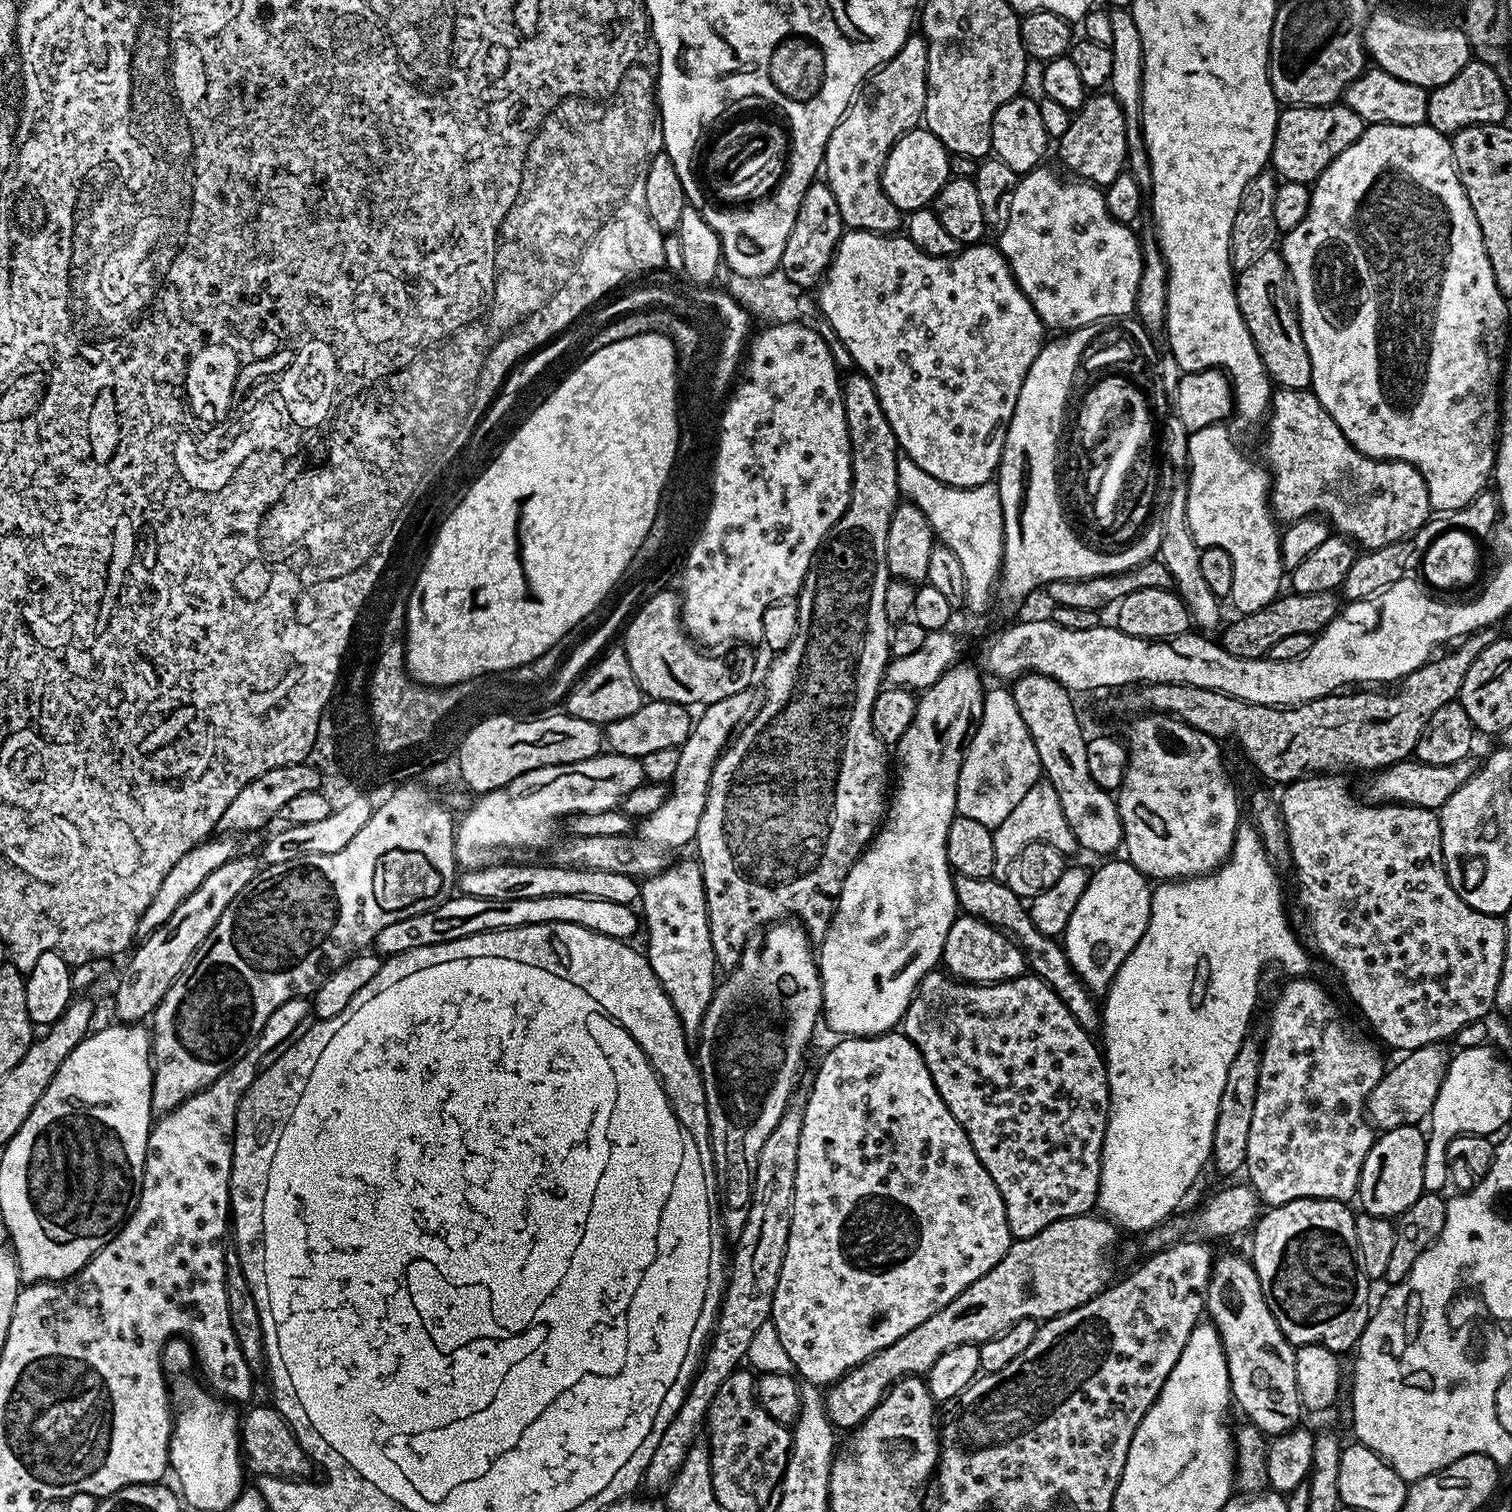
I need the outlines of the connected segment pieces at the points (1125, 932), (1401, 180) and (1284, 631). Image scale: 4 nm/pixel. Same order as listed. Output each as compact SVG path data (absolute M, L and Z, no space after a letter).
M1112 858L1101 864L1104 865L1097 872L1089 875L1086 894L1078 898L1078 906L1074 906L1074 914L1070 914L1070 922L1062 937L1070 966L1074 966L1078 978L1082 978L1094 994L1107 993L1122 962L1126 962L1130 950L1134 950L1142 938L1150 922L1152 905L1149 881L1127 858Z
M1427 122L1415 124L1414 126L1402 126L1401 124L1368 124L1364 132L1354 142L1354 146L1346 146L1326 170L1310 188L1310 202L1302 222L1294 226L1294 230L1283 233L1282 255L1288 267L1288 278L1291 291L1294 293L1296 311L1300 317L1300 329L1302 330L1302 342L1306 342L1306 354L1310 354L1310 366L1312 367L1311 392L1322 402L1322 406L1334 418L1338 430L1360 453L1370 457L1372 460L1401 460L1410 466L1414 466L1422 474L1426 481L1426 490L1430 498L1432 512L1436 514L1447 514L1456 512L1466 507L1479 492L1489 487L1490 477L1496 466L1496 449L1498 447L1498 429L1502 423L1502 373L1505 371L1504 347L1508 344L1508 304L1509 301L1498 290L1498 282L1494 282L1494 270L1490 270L1490 258L1486 258L1486 246L1482 242L1482 230L1478 226L1478 218L1474 218L1474 210L1470 206L1470 198L1466 198L1466 190L1458 178L1458 170L1454 166L1454 154L1452 153L1452 141L1445 133L1434 130Z
M1297 592L1281 594L1262 610L1237 615L1235 617L1237 620L1228 629L1227 627L1223 629L1225 632L1222 646L1238 658L1259 660L1267 657L1270 646L1275 646L1280 639L1288 637L1289 634L1320 633L1336 617L1338 611L1336 598L1338 600L1336 592L1319 592L1305 596Z

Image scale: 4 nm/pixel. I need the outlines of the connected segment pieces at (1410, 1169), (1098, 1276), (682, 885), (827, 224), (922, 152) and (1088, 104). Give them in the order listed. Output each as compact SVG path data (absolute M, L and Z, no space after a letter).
M1407 1124L1389 1132L1380 1132L1373 1139L1370 1154L1362 1162L1358 1201L1369 1216L1395 1218L1406 1211L1425 1191L1423 1188L1423 1166L1425 1165L1425 1133L1414 1124Z
M1085 1214L1050 1222L1046 1230L1030 1238L1013 1239L1006 1254L989 1272L982 1274L954 1302L942 1306L938 1314L930 1314L922 1326L914 1326L910 1334L902 1334L898 1342L890 1342L839 1380L827 1385L824 1411L836 1430L855 1430L882 1402L889 1388L907 1376L923 1377L946 1350L963 1344L985 1344L1002 1334L1014 1322L1053 1320L1063 1312L1074 1310L1113 1283L1112 1263L1116 1260L1118 1229L1100 1214Z
M689 858L673 868L672 865L665 867L664 871L647 877L640 884L638 908L642 913L643 927L644 924L648 927L648 964L654 970L662 990L670 998L685 1033L699 1033L718 983L718 965L710 942L699 863Z
M823 182L812 183L806 190L806 198L802 198L802 206L798 206L794 230L790 230L790 238L786 238L786 250L782 250L780 259L779 269L784 272L790 284L797 289L815 289L828 273L832 255L840 245L840 238L845 231L842 214L838 214L838 206L834 202L830 186Z
M926 126L911 128L902 138L898 138L886 158L880 179L890 202L904 214L929 207L950 178L949 155L944 143Z
M1092 94L1084 101L1084 107L1079 109L1069 119L1066 134L1058 137L1060 144L1060 160L1069 168L1073 177L1097 186L1107 186L1118 178L1118 174L1125 171L1128 162L1128 135L1124 126L1124 112L1119 102L1110 94Z

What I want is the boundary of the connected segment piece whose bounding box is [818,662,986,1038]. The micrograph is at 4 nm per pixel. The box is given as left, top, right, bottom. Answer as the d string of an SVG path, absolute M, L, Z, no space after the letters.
M957 662L951 668L947 668L934 682L934 686L923 689L916 700L916 709L913 712L913 720L906 728L906 734L894 745L896 760L900 763L900 773L895 773L894 780L900 785L896 793L891 793L890 803L886 808L886 815L879 825L878 831L871 844L865 848L863 854L854 862L854 866L846 874L844 885L840 896L836 900L836 910L832 914L832 921L828 932L818 944L818 967L820 969L820 989L824 1006L822 1009L823 1019L828 1019L828 1024L840 1038L855 1038L858 1036L879 1036L882 1032L891 1032L903 1021L906 1010L910 1006L912 997L916 995L916 987L927 972L933 971L941 963L944 954L944 943L950 926L955 922L958 915L956 902L956 891L952 886L953 873L948 866L948 855L946 854L946 834L950 830L950 822L956 819L956 787L958 786L959 768L963 762L965 747L969 742L970 733L977 723L978 717L983 710L986 685L980 681L981 673L971 668L965 662Z

